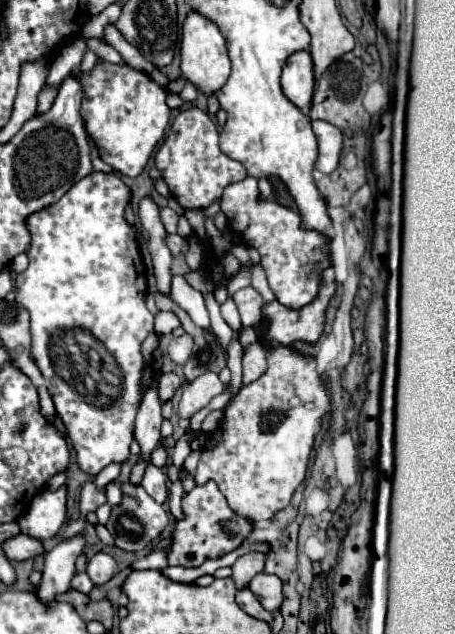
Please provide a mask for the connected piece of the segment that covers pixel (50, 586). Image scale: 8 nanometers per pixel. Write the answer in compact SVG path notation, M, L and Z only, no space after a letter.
M80 533L60 541L52 551L46 553L42 583L38 587L38 595L42 601L50 603L58 593L64 593L70 587L70 579L76 573L74 563L76 557L84 551L84 545L86 537Z

